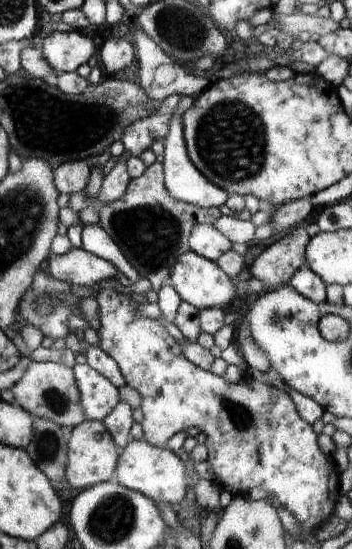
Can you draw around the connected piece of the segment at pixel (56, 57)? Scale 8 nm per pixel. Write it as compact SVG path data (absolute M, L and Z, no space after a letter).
M73 30L42 34L36 40L52 69L61 72L76 72L78 67L88 64L88 60L99 47L88 32Z

